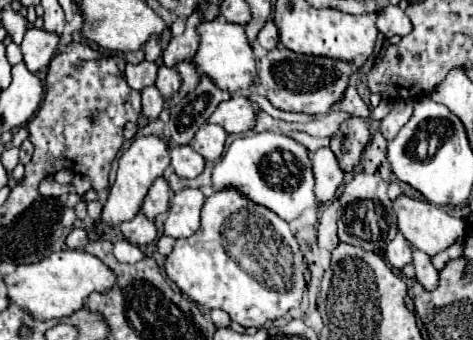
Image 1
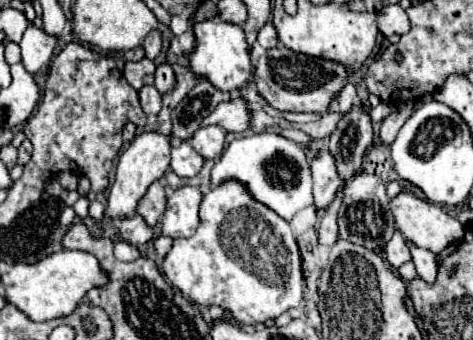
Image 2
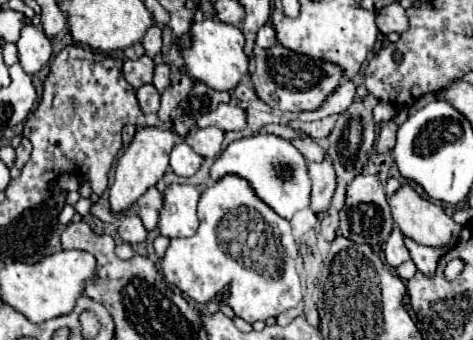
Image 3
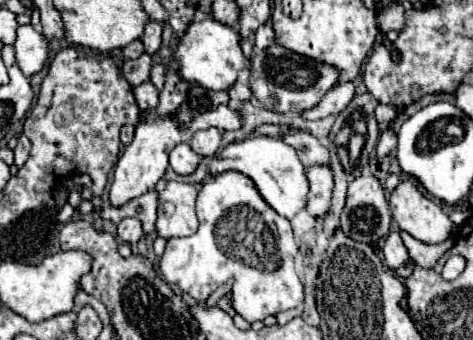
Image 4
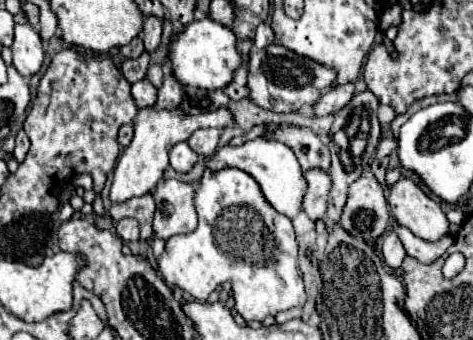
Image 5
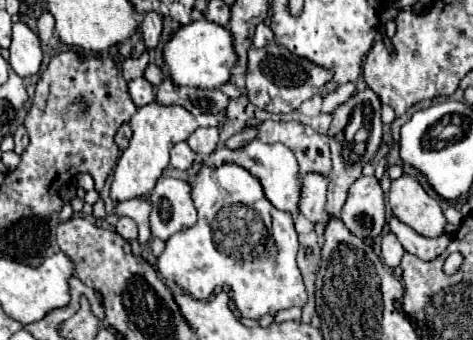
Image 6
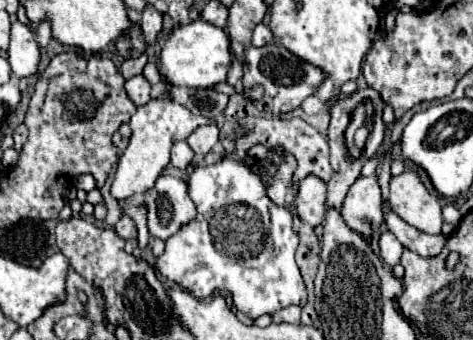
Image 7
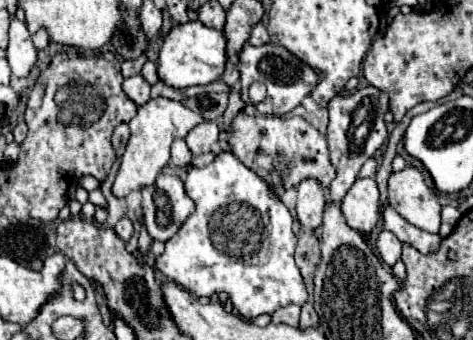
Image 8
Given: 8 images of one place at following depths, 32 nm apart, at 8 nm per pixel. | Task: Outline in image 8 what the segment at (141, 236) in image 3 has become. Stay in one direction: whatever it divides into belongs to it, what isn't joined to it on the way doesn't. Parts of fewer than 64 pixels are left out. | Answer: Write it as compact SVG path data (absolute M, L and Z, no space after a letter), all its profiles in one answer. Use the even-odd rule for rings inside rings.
M124 216L124 218L114 226L114 230L116 230L116 234L126 242L126 240L130 240L132 234L134 234L134 224L132 224L132 220L130 220L128 216Z

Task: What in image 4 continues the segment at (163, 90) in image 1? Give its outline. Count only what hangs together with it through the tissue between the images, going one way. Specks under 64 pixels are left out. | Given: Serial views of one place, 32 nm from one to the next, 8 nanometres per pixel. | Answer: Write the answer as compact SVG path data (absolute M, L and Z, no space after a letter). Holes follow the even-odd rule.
M154 64L154 66L152 66L152 78L150 78L150 82L152 82L158 90L164 88L164 84L166 84L166 66L164 66L164 64Z

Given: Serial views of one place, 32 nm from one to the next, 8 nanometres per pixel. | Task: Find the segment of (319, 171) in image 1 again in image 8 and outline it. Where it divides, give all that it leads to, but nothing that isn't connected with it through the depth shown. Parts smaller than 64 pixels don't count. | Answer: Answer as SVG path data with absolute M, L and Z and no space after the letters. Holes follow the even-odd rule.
M304 180L298 186L296 216L302 226L316 230L322 224L322 214L326 208L326 190L318 180Z

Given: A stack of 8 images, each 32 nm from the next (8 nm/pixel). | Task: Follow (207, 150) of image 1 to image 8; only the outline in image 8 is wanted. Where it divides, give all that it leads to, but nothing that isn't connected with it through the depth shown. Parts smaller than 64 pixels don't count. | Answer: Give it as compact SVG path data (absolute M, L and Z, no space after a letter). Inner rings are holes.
M204 122L186 136L186 144L194 156L210 152L216 142L218 142L218 126L214 122Z

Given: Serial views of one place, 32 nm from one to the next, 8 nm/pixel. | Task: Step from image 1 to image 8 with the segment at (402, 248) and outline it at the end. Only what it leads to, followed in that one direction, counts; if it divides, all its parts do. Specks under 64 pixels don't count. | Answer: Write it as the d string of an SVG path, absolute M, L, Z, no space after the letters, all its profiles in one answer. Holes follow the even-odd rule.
M382 230L380 236L378 236L378 252L380 252L380 258L382 258L388 266L394 266L394 264L400 260L402 242L396 240L396 236L392 236L392 232Z

